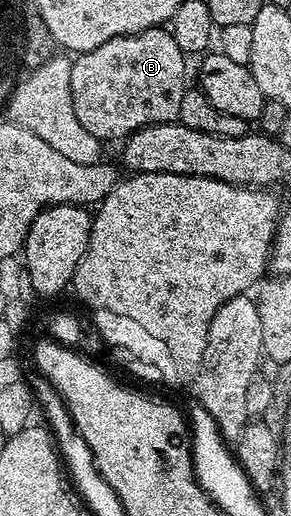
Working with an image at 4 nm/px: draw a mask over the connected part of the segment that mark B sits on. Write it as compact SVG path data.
M164 27L115 37L94 51L79 54L70 71L70 95L79 122L101 143L115 137L127 139L148 125L173 124L179 118L186 88L184 61L186 54Z

